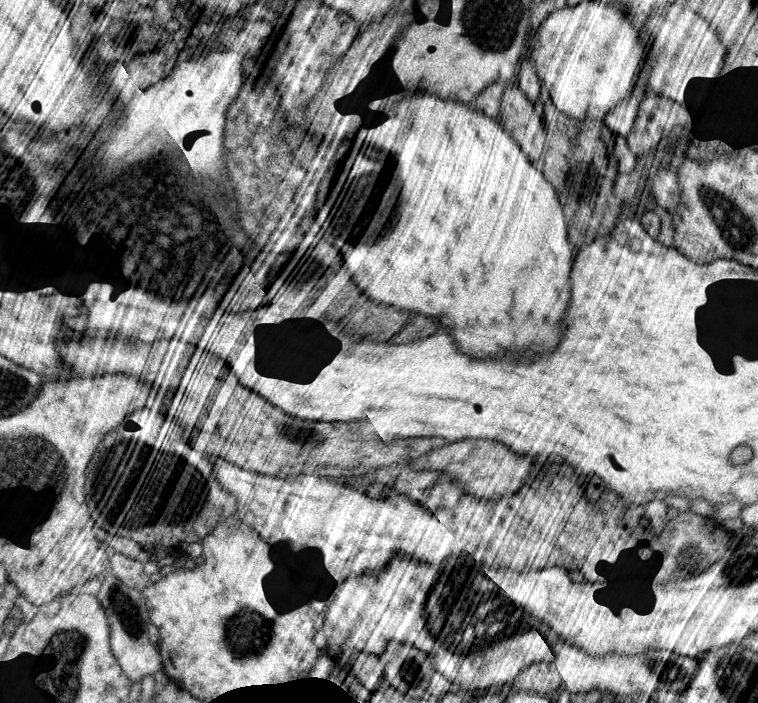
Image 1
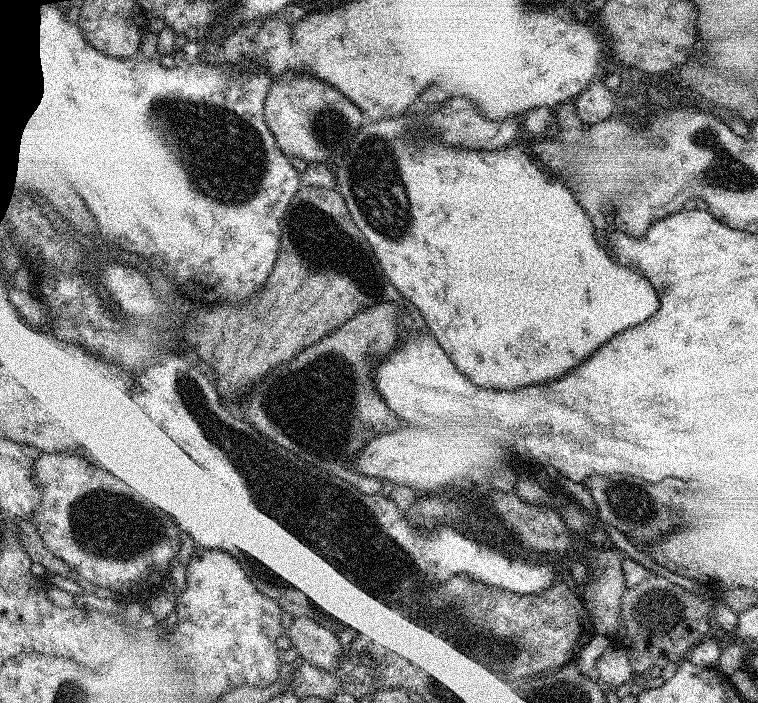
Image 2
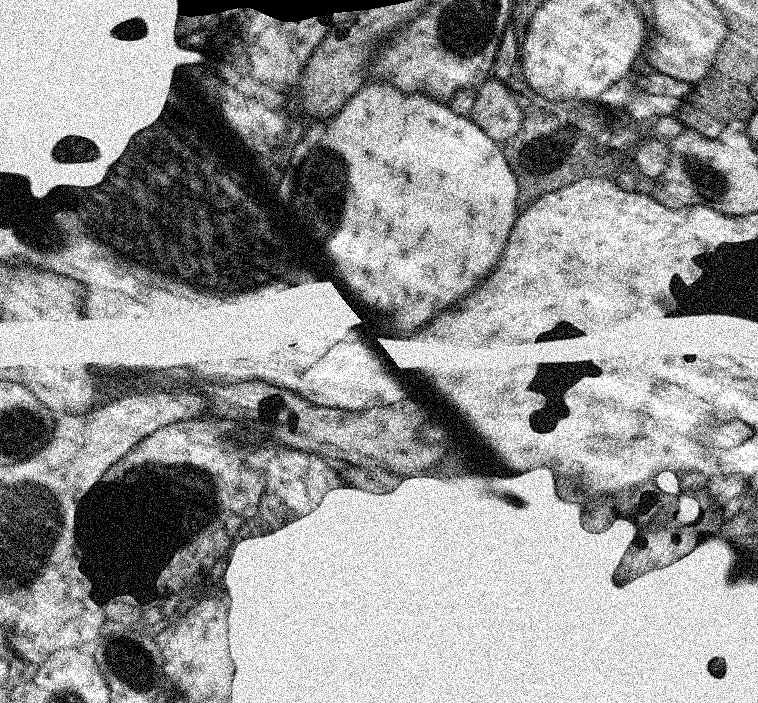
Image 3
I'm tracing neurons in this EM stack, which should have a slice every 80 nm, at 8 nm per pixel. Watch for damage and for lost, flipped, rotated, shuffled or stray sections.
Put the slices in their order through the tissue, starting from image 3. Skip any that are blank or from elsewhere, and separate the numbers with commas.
3, 1, 2

